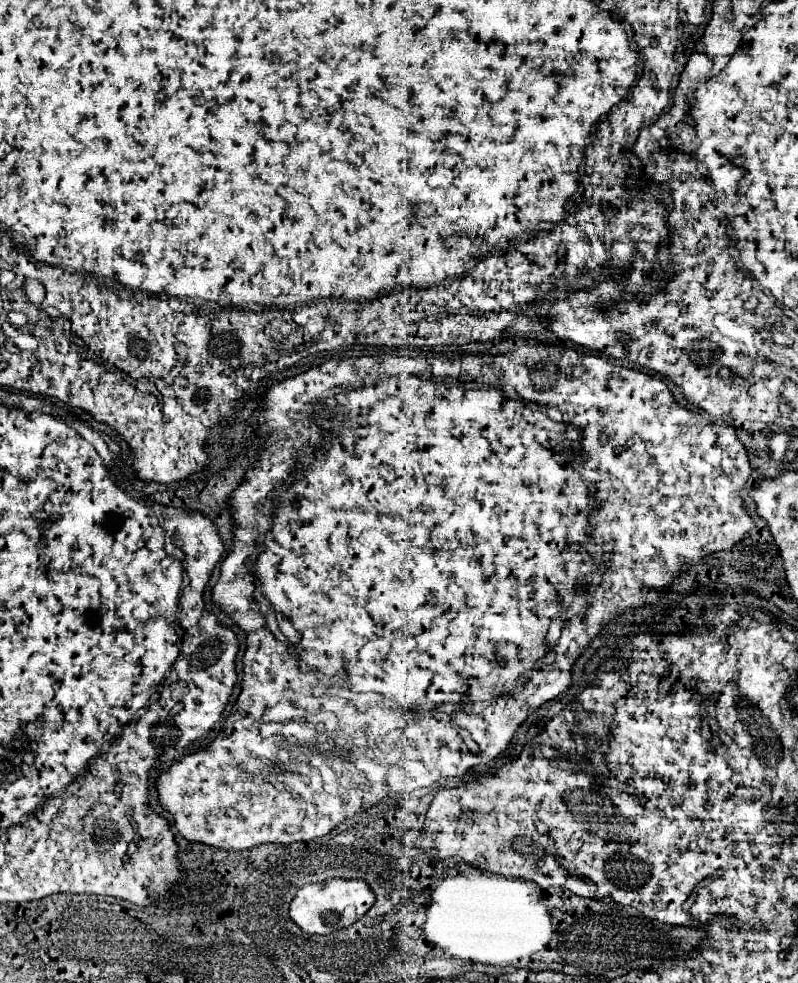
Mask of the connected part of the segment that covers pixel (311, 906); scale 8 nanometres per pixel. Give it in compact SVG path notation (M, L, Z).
M327 879L323 883L303 885L289 905L289 917L293 923L311 935L329 935L343 927L349 927L357 919L361 919L371 905L375 903L375 893L369 883L363 879Z

